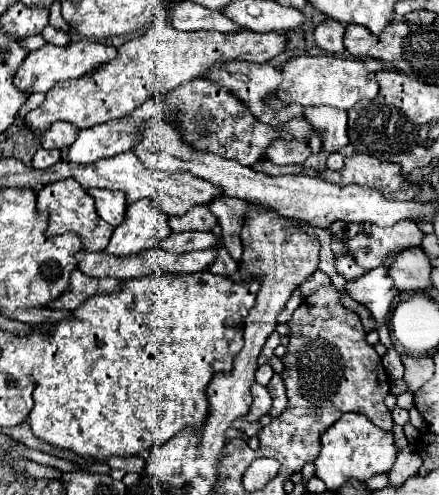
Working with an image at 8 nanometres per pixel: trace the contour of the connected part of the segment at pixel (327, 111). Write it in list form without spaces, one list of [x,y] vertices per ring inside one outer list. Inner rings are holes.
[[[306,106],[304,116],[312,122],[316,130],[322,132],[324,148],[330,154],[348,144],[348,132],[346,132],[348,114],[344,110],[332,106]]]

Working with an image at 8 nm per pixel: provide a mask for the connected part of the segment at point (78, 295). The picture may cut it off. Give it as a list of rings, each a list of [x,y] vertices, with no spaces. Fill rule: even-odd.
[[[74,270],[70,274],[70,284],[66,292],[48,304],[48,308],[56,310],[74,310],[78,304],[82,304],[86,298],[100,294],[100,292],[116,292],[120,288],[120,280],[114,280],[110,276],[106,278],[90,278],[82,274],[80,270]]]

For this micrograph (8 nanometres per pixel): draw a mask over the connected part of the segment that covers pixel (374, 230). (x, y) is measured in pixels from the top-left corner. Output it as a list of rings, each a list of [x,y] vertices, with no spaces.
[[[412,220],[396,222],[390,228],[380,228],[374,224],[362,224],[362,230],[346,242],[350,256],[356,260],[358,266],[370,270],[380,266],[386,256],[394,254],[396,250],[404,250],[410,246],[422,244],[422,230]]]

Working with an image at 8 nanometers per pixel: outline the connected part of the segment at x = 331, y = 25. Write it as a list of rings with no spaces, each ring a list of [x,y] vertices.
[[[324,20],[316,32],[314,32],[314,38],[316,38],[316,44],[326,50],[326,52],[332,52],[332,54],[344,54],[344,44],[342,44],[342,36],[344,36],[344,24],[340,24],[338,20]]]

